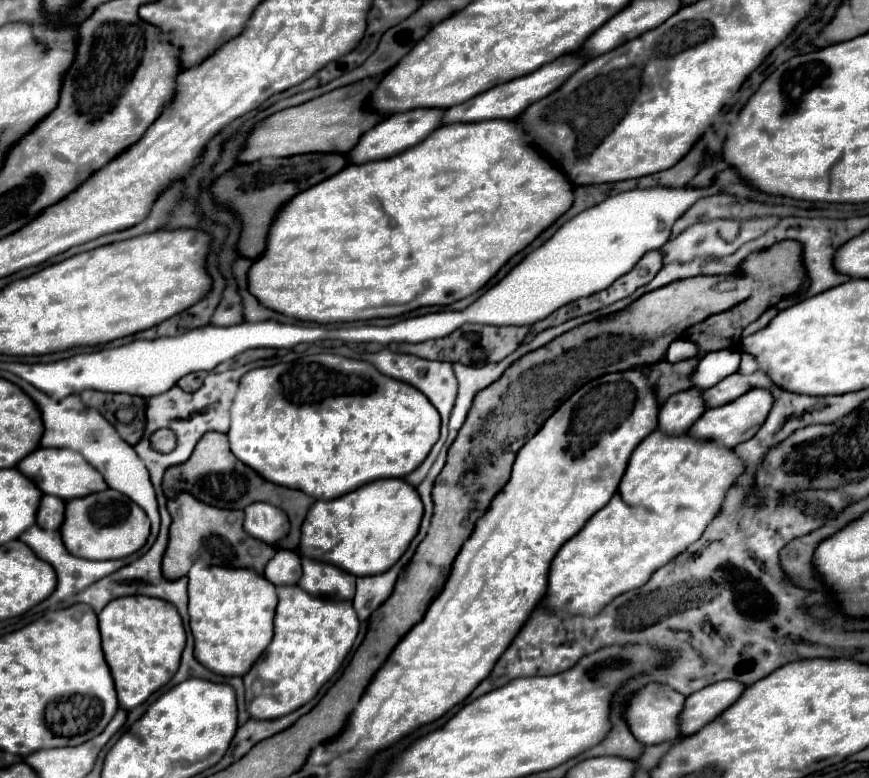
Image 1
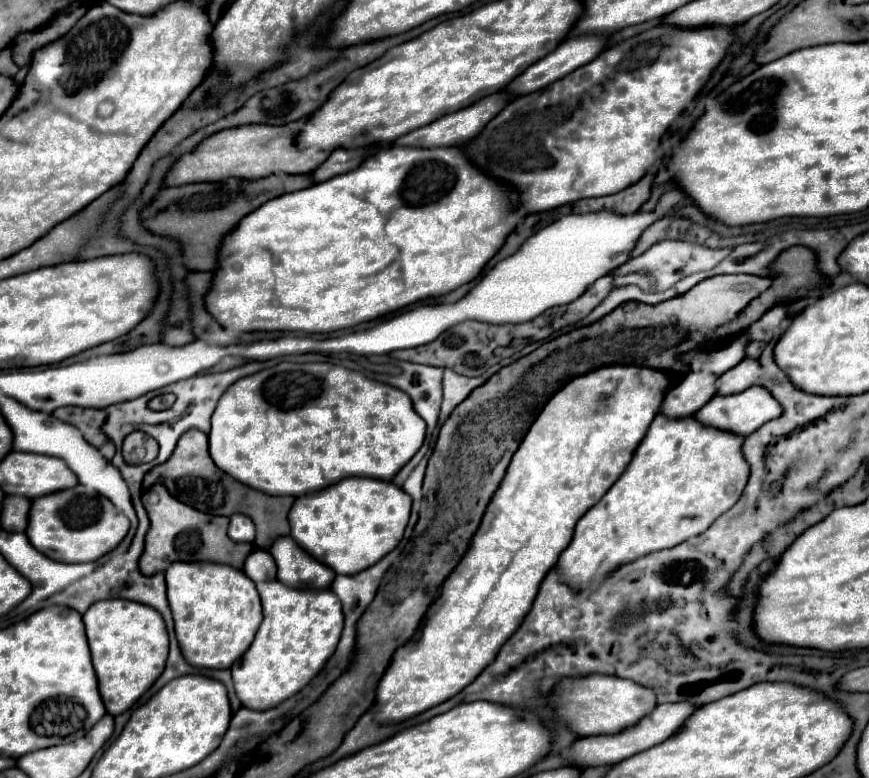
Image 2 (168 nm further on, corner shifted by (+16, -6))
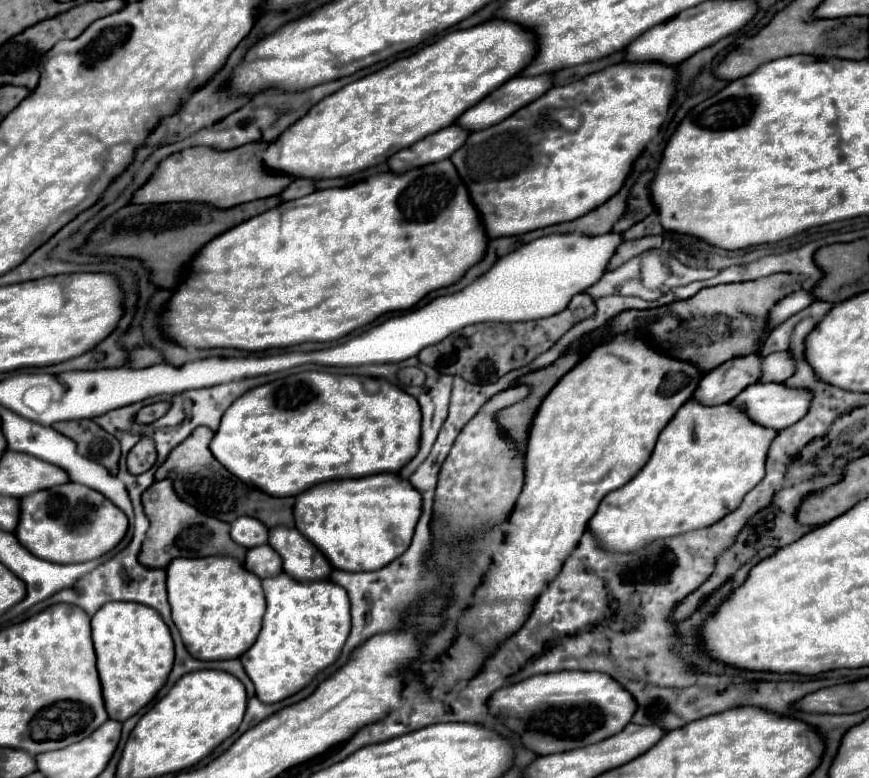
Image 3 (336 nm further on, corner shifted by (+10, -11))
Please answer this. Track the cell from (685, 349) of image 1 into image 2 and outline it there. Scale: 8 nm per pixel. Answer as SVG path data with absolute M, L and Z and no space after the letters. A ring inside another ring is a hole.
M742 332L738 338L734 338L728 346L714 350L714 352L688 352L682 356L682 360L694 370L712 370L716 374L724 374L732 366L744 360L746 346L748 346L748 332Z

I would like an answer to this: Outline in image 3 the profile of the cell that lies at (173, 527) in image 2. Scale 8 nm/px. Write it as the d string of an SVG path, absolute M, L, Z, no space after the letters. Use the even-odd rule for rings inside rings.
M170 479L152 483L142 495L142 505L150 521L150 529L138 555L138 561L144 567L166 569L170 561L176 557L210 557L210 555L228 555L244 563L248 549L238 547L238 543L230 539L230 525L214 517L208 517L198 509L194 509L192 505L180 501L172 489Z

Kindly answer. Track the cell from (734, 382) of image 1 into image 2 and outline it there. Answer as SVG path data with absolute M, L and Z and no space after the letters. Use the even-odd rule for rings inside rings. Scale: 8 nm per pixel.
M744 358L738 366L734 366L732 370L728 370L720 376L716 394L726 396L726 394L744 392L746 388L756 384L760 374L762 374L762 366L760 366L758 358Z

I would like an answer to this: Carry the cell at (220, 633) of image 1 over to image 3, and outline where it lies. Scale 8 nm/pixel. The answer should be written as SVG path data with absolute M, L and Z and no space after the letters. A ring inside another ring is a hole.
M232 557L174 559L166 567L172 621L192 657L200 661L238 659L260 633L266 611L262 581Z

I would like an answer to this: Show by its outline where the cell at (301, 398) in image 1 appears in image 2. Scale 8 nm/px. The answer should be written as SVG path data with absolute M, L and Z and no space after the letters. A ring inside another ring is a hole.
M280 362L274 368L234 382L222 394L212 414L208 446L216 466L238 482L272 496L302 496L348 476L392 480L394 474L418 452L424 434L426 422L416 414L412 400L402 390L330 362Z

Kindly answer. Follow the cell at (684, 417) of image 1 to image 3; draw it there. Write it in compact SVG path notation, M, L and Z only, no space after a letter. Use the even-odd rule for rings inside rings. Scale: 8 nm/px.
M760 355L738 357L706 373L698 383L692 399L702 405L722 405L734 399L748 385L756 383L758 377L760 377Z

